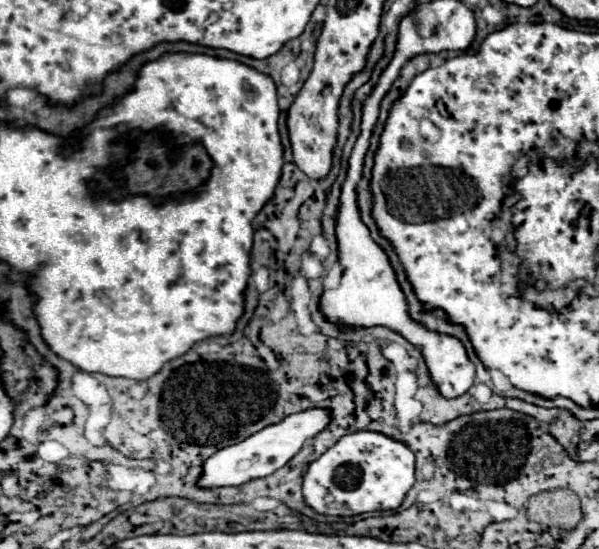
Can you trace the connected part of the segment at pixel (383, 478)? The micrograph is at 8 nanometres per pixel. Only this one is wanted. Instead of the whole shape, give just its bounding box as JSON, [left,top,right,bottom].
[302,431,414,517]

